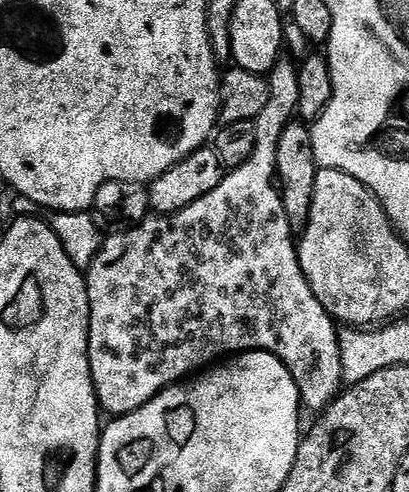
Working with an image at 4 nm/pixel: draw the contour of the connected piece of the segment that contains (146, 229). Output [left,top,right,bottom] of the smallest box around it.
[85,61,344,417]

